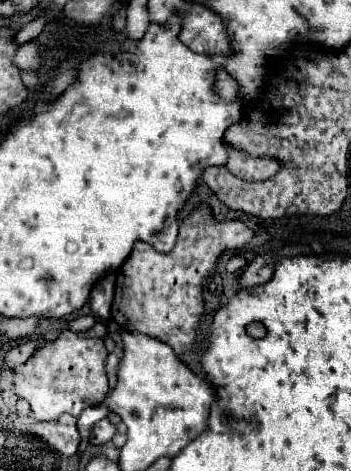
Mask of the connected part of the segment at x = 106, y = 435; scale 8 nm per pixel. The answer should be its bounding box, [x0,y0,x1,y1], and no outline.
[90,418,116,446]

